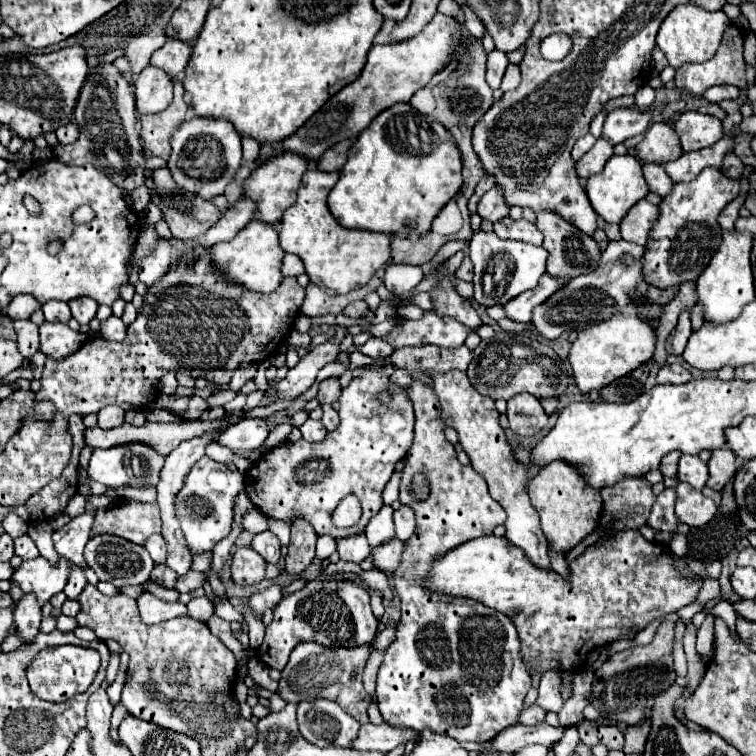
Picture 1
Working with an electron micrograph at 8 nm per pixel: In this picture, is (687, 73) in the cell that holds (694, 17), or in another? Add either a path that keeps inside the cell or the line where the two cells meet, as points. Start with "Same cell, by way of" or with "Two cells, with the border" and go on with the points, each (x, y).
Two cells, with the border (676, 69), (680, 68), (682, 64), (702, 63), (713, 58), (720, 47), (724, 32), (732, 23)

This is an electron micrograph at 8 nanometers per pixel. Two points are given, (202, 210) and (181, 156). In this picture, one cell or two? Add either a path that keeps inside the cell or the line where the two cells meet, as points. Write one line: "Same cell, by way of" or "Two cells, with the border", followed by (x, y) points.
Two cells, with the border (167, 167), (170, 169), (178, 188), (181, 188), (185, 193), (200, 195), (204, 200), (212, 201)

